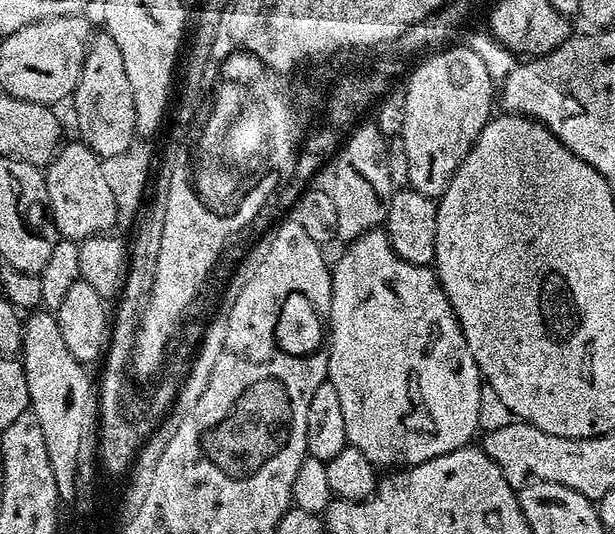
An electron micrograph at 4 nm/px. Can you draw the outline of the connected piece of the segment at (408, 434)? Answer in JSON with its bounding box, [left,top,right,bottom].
[328,230,483,466]

